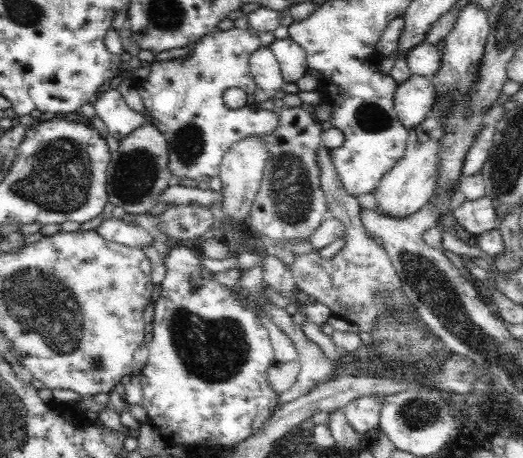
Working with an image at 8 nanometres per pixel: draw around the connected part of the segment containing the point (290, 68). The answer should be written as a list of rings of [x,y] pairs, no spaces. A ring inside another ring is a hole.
[[[291,36],[275,39],[267,45],[279,64],[285,83],[293,83],[308,72],[306,51]]]

